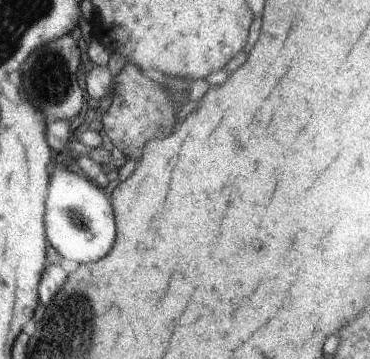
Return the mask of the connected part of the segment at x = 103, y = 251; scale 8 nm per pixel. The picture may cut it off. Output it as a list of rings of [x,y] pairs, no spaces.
[[[58,158],[53,161],[55,169],[49,177],[47,185],[47,201],[45,201],[45,237],[48,245],[62,259],[75,263],[91,263],[99,257],[107,255],[111,247],[115,227],[113,227],[113,211],[110,198],[103,193],[103,188],[92,181],[83,179],[73,171],[66,169],[65,164]]]

